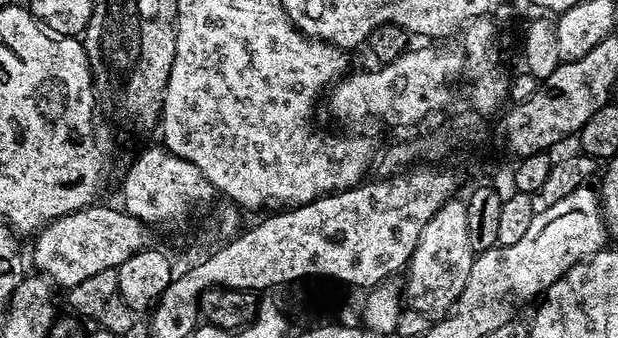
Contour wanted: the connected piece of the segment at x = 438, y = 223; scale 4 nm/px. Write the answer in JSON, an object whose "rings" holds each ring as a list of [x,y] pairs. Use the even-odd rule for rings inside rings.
{"rings":[[[460,199],[458,200],[450,200],[447,202],[446,205],[442,204],[440,207],[438,207],[438,210],[436,212],[436,214],[432,217],[432,219],[429,220],[428,225],[426,225],[426,227],[424,228],[424,230],[421,231],[421,236],[420,236],[420,242],[417,243],[417,248],[416,250],[413,251],[413,256],[410,259],[410,262],[408,263],[407,267],[406,267],[406,279],[405,279],[405,287],[407,288],[407,297],[411,298],[411,300],[413,302],[411,302],[413,305],[418,306],[419,311],[424,313],[424,314],[430,314],[430,312],[438,312],[438,313],[434,313],[434,314],[442,314],[445,313],[447,311],[447,309],[449,309],[451,307],[451,305],[453,305],[454,301],[457,300],[458,296],[462,293],[462,286],[467,284],[467,280],[468,280],[468,276],[471,273],[472,270],[472,266],[474,265],[474,258],[475,258],[475,251],[474,248],[471,245],[471,240],[468,236],[468,210],[466,209],[466,205],[465,203],[463,203],[463,201]],[[417,284],[439,284],[438,286],[438,296],[430,296],[426,299],[423,300],[422,304],[418,304],[421,302],[422,300],[422,296],[420,293],[417,292],[416,289],[414,289],[414,287],[417,286]]]}

